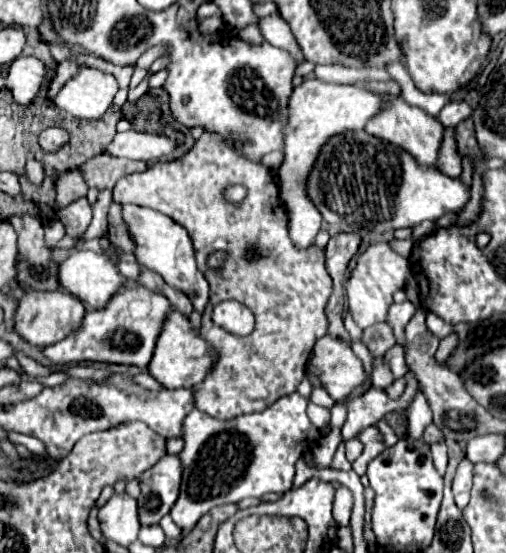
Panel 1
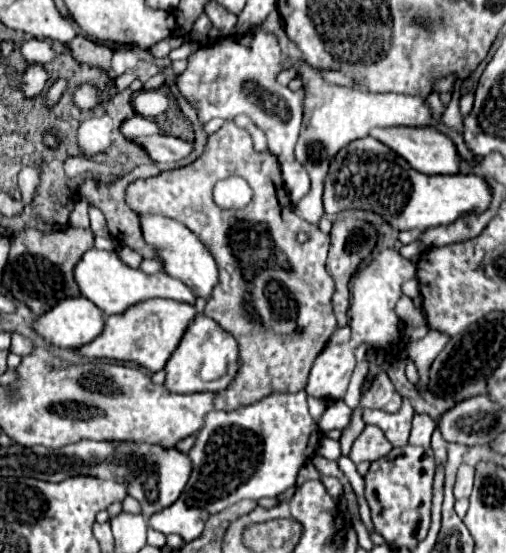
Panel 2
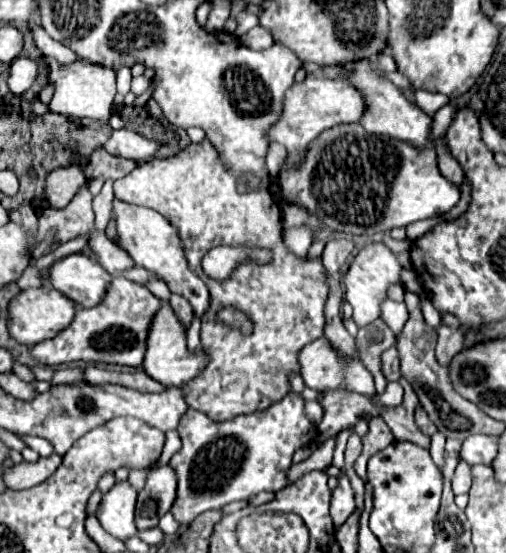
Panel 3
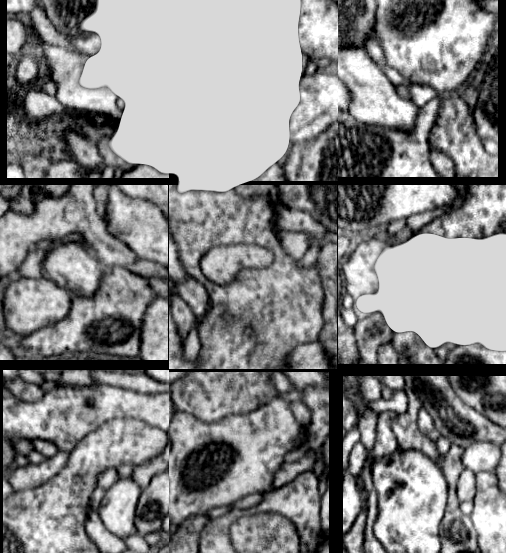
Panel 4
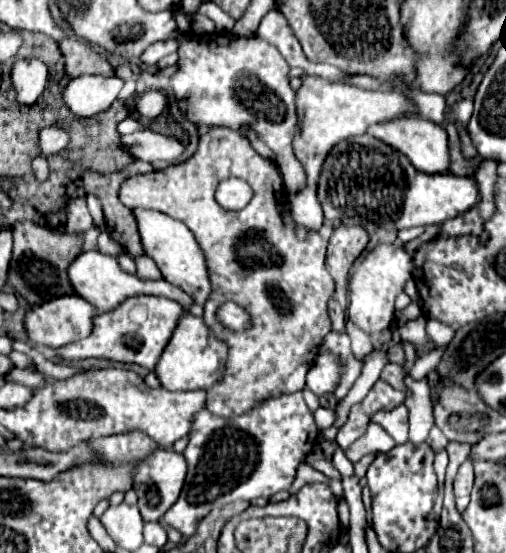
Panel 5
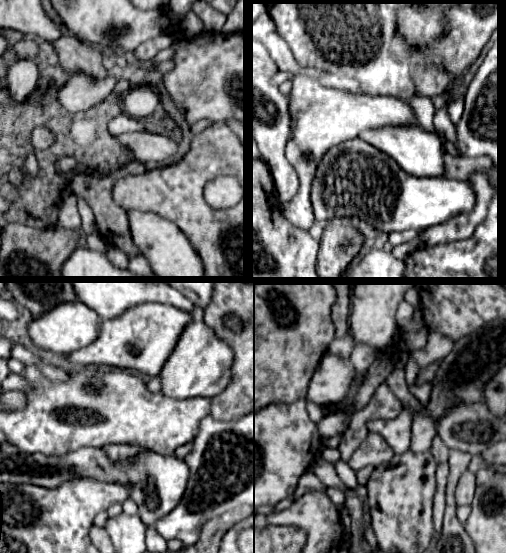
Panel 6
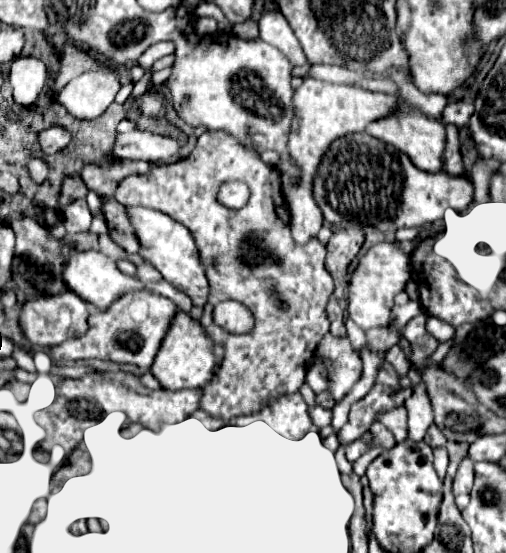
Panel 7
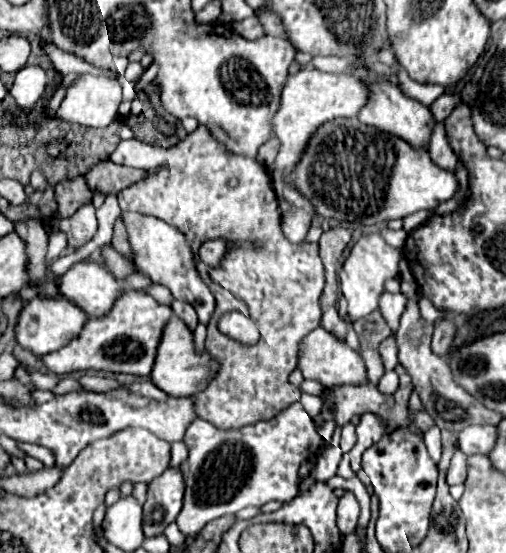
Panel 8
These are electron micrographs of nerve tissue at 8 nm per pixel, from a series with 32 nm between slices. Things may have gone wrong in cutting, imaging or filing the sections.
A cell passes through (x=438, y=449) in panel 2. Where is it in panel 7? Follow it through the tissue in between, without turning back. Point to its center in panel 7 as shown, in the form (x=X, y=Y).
(x=434, y=438)

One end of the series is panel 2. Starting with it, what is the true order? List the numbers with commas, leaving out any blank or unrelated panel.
2, 6, 5, 7, 1, 8, 3, 4

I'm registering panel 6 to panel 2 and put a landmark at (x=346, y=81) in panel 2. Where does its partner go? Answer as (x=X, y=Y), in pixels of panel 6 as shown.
(x=336, y=84)

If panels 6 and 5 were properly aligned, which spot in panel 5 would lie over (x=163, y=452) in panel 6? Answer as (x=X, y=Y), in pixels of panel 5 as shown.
(x=163, y=446)

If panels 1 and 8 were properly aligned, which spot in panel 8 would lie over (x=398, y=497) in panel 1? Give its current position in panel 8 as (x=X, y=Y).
(x=393, y=488)

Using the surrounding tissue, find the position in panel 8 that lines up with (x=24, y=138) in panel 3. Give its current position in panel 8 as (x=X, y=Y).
(x=29, y=147)

